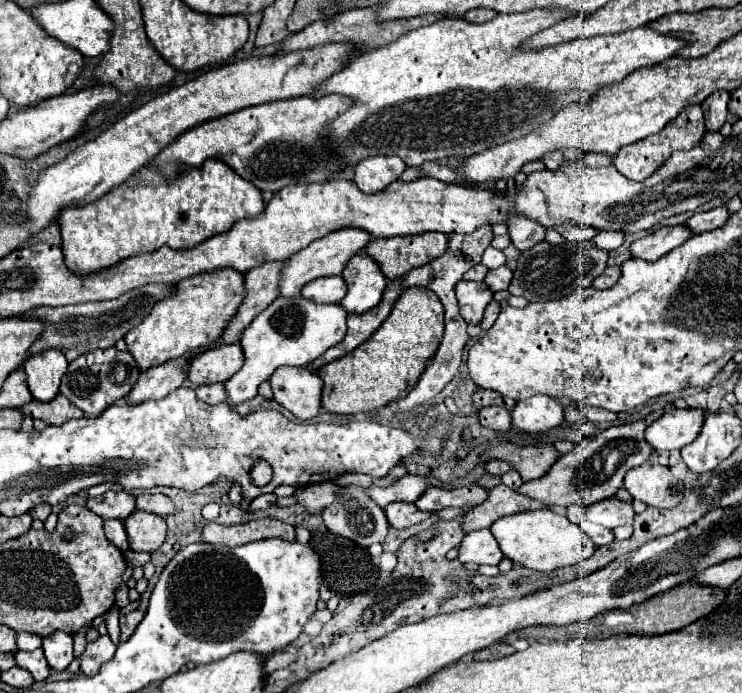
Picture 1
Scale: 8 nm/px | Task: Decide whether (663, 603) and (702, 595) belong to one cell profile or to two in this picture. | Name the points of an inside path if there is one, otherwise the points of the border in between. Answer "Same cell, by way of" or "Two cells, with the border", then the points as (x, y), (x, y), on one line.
Same cell, by way of (682, 598)

